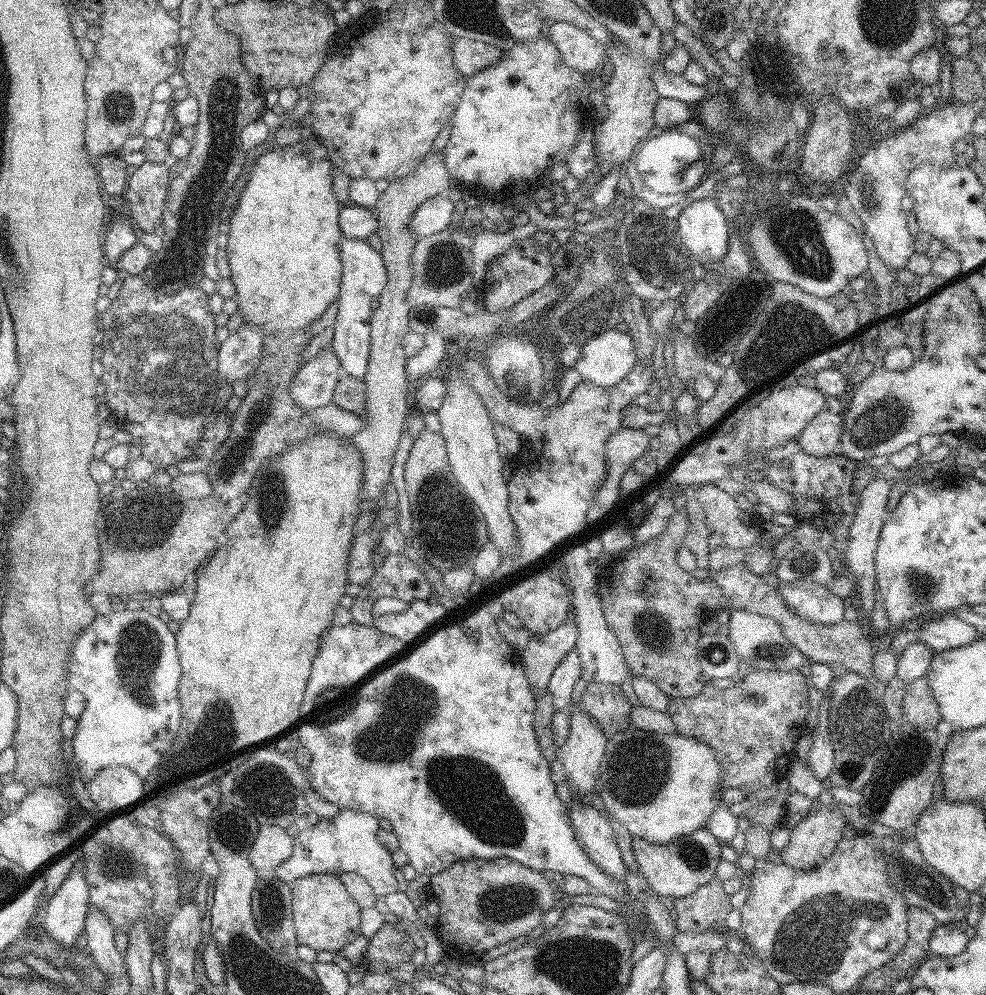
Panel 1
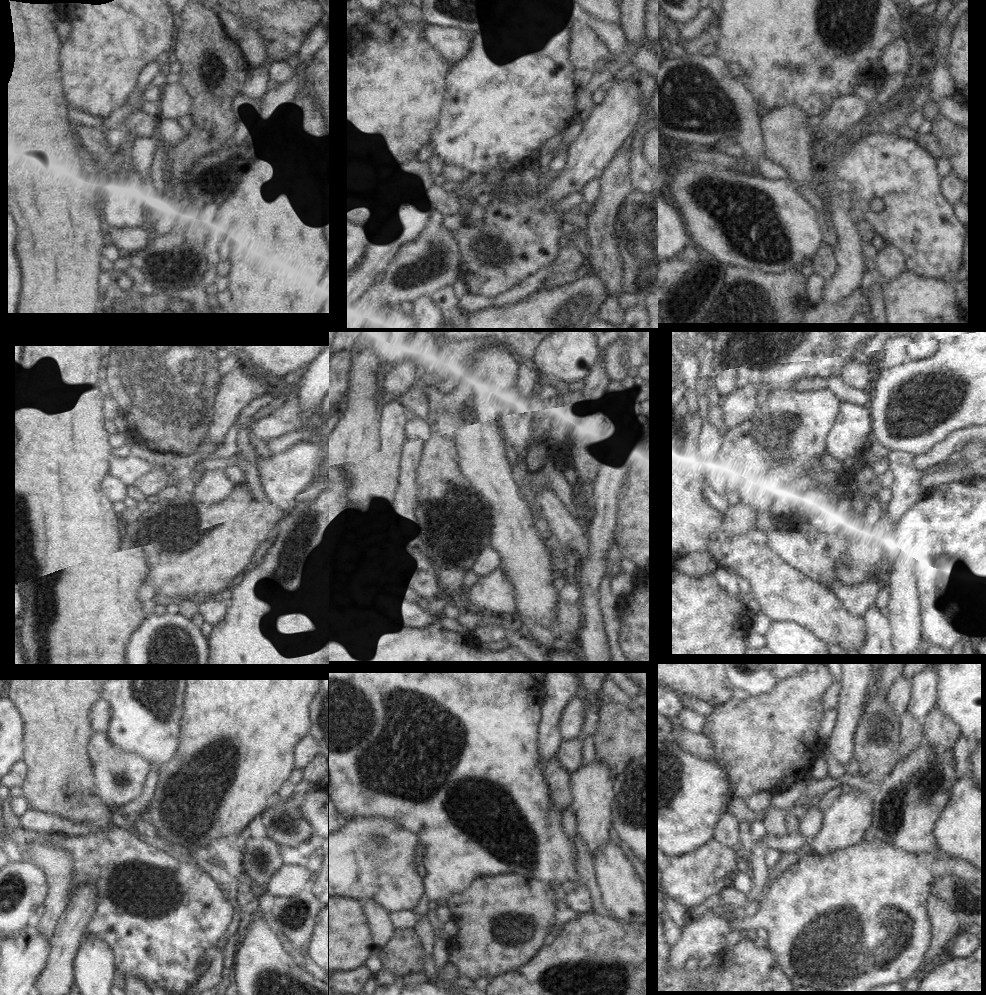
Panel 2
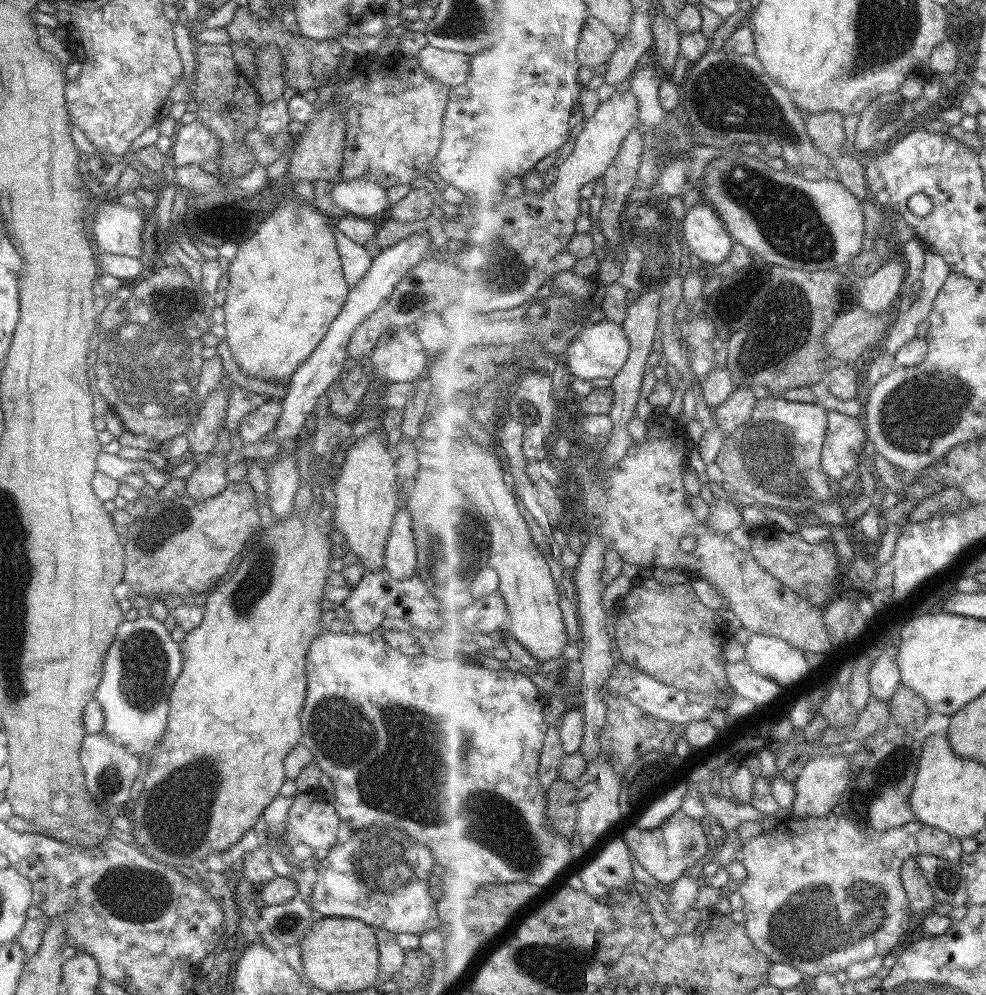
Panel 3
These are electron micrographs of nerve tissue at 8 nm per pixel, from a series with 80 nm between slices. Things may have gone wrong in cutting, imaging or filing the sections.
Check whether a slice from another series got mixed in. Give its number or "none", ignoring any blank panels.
none

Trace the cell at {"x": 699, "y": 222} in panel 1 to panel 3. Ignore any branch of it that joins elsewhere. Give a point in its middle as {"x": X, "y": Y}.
{"x": 707, "y": 238}

